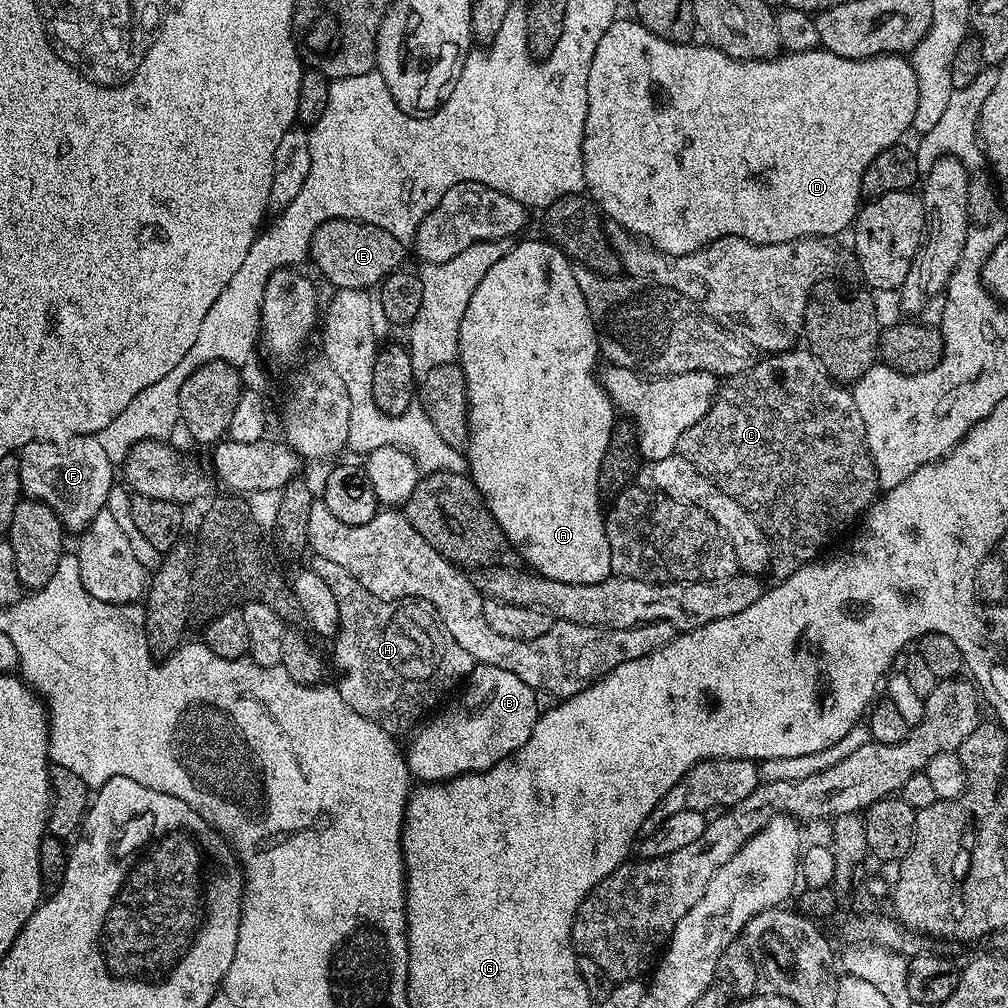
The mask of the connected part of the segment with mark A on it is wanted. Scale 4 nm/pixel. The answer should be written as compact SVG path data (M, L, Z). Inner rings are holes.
M539 238L539 239L540 239L540 240L524 240L524 241L522 241L522 242L521 242L521 244L519 244L519 243L517 243L517 244L516 244L516 245L515 245L515 246L514 246L514 247L512 247L512 249L510 249L510 251L509 251L509 252L508 252L508 253L507 253L507 254L505 254L505 256L504 256L504 257L502 257L502 258L500 258L500 259L498 259L498 262L496 262L496 263L494 263L494 266L493 266L493 267L491 267L491 269L490 269L490 270L488 270L488 271L487 271L487 273L486 273L486 278L482 278L482 282L478 282L478 290L474 290L474 294L473 294L473 295L472 295L472 297L471 297L471 298L470 298L470 303L468 303L468 305L467 305L467 306L466 306L466 315L465 315L465 316L463 316L463 318L462 318L462 326L461 326L461 327L460 327L460 329L459 329L459 330L458 330L458 350L459 350L459 351L460 351L460 355L459 355L459 357L458 357L458 363L459 363L459 366L460 366L460 368L461 368L461 369L462 369L462 371L464 371L464 377L465 377L465 378L466 378L466 386L465 386L465 387L464 387L464 394L465 394L465 397L466 397L466 399L467 399L467 402L468 402L468 447L467 447L467 449L466 449L466 468L467 468L467 471L468 471L468 472L469 472L469 473L470 473L470 475L471 475L471 477L472 477L472 481L473 481L473 482L474 482L474 483L476 483L476 489L478 489L478 491L480 491L480 493L481 493L481 494L482 494L482 498L483 498L483 499L484 499L484 501L485 501L485 502L486 502L486 506L487 506L487 507L488 507L488 509L489 509L489 510L490 510L490 514L494 514L494 518L495 518L495 519L496 519L496 521L497 521L497 522L498 522L498 526L502 526L502 530L503 530L503 531L504 531L504 533L505 533L505 534L506 534L506 538L507 538L507 539L508 539L508 542L509 542L509 544L511 544L511 545L512 545L512 547L513 547L513 549L514 549L514 552L515 552L515 555L516 555L516 556L517 556L517 557L519 557L519 559L520 559L520 556L521 556L521 558L522 558L522 559L524 559L524 560L525 560L525 562L526 562L526 563L528 563L528 564L525 564L525 565L527 565L527 567L528 567L528 568L529 568L529 569L531 569L531 571L534 571L534 572L538 572L538 573L540 573L540 575L541 575L541 576L545 576L545 577L546 577L546 578L554 578L554 579L555 579L555 580L557 580L557 581L558 581L558 582L578 582L578 583L579 583L579 584L593 584L593 583L594 583L594 582L602 582L602 581L603 581L603 580L606 580L606 579L608 579L608 577L609 577L609 576L611 576L611 575L613 575L613 571L612 571L612 567L611 567L611 566L610 566L610 542L609 542L609 541L608 541L608 539L607 539L607 538L606 538L606 530L605 530L605 529L604 529L604 518L605 518L605 513L604 513L604 512L603 512L603 511L602 511L602 504L601 504L601 508L600 508L600 496L601 496L601 497L602 497L602 489L601 489L601 486L600 486L600 467L601 467L601 466L602 466L602 454L606 454L606 442L610 442L610 430L611 430L611 429L612 429L612 425L613 425L613 423L614 423L614 409L613 409L613 407L612 407L612 400L611 400L611 398L610 398L610 397L609 397L609 396L608 396L608 395L607 395L607 394L606 394L606 390L605 390L605 389L604 389L604 387L602 387L602 385L600 385L600 381L599 381L599 379L598 379L598 376L597 376L597 373L596 373L596 372L595 372L595 371L594 371L594 369L595 369L595 368L596 368L596 367L597 367L597 364L596 364L596 360L597 360L597 361L599 361L599 360L600 360L600 359L601 359L601 354L600 354L600 339L599 339L599 338L597 338L597 336L596 336L596 327L595 327L595 326L594 326L594 322L593 322L593 321L592 321L592 319L591 319L591 318L590 318L590 310L586 310L586 298L582 298L582 290L578 290L578 278L574 278L574 264L573 264L573 261L571 261L571 260L569 260L569 258L568 258L568 255L567 255L567 254L566 254L566 253L565 253L565 252L564 252L564 251L562 251L562 249L560 249L560 248L557 248L557 247L556 247L556 245L555 245L555 244L553 244L553 243L551 243L551 242L549 242L549 241L548 241L548 240L547 240L547 239L544 239L544 238Z

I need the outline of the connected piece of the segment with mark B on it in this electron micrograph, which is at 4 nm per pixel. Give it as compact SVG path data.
M476 664L463 688L464 696L458 697L449 708L441 707L431 719L421 723L415 729L411 737L413 740L409 742L408 748L406 744L408 771L424 784L443 784L446 780L465 776L468 772L485 772L490 766L514 754L528 741L534 730L538 715L537 689L526 686L526 682L518 678L518 674L510 674L510 670L502 670L502 666Z

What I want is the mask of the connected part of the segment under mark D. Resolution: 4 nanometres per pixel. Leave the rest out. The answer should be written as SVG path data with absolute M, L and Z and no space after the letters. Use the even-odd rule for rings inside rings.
M617 18L613 20L612 25L602 34L598 41L598 50L594 50L594 58L590 62L590 74L586 82L586 98L588 99L588 109L586 110L586 126L584 127L584 137L582 138L582 162L584 163L584 182L586 192L591 199L595 200L596 207L607 219L618 222L627 232L633 236L647 242L651 247L662 250L666 254L681 256L690 254L704 248L707 244L712 244L724 236L740 236L752 244L777 244L778 242L790 242L791 240L807 240L809 238L836 238L839 232L847 233L853 227L856 214L862 204L860 187L862 186L862 174L882 150L890 146L901 143L905 139L904 131L907 133L914 122L914 109L918 107L918 78L914 78L911 59L905 58L900 54L885 54L882 56L871 56L869 60L851 60L842 58L833 52L823 50L813 50L810 52L788 52L787 54L777 55L771 60L735 60L721 52L719 48L713 48L707 43L689 42L686 44L675 44L669 40L658 38L646 26L642 26L635 19L623 20Z

